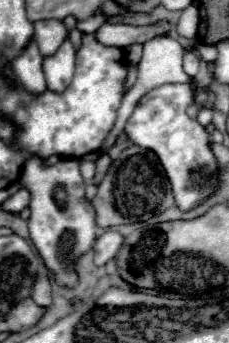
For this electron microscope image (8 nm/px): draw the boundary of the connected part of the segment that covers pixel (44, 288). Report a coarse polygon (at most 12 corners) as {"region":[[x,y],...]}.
{"region":[[37,278],[33,300],[41,308],[51,306],[49,278]]}

